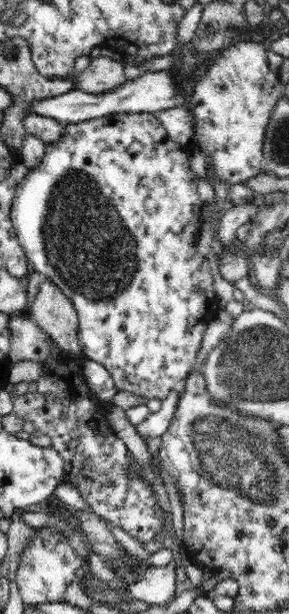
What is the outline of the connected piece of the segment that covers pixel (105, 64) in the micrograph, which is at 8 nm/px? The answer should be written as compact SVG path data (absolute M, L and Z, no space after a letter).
M107 56L92 59L89 66L76 78L78 89L92 94L118 89L127 81L123 62Z

